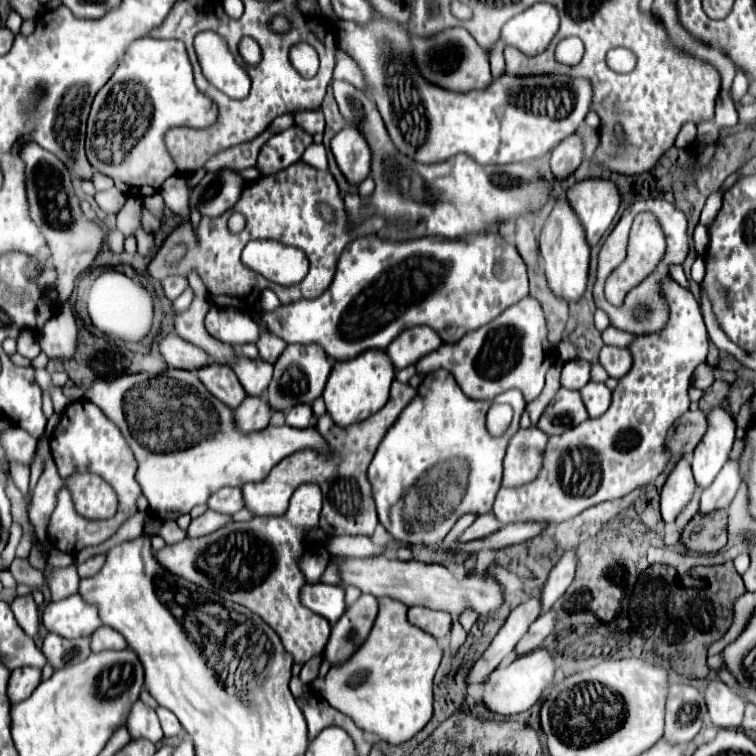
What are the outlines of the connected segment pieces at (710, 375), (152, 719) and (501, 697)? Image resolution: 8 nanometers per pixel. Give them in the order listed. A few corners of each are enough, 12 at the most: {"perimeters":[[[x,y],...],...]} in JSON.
{"perimeters":[[[698,365],[692,385],[706,389],[714,383],[714,367]],[[136,701],[128,731],[158,743],[164,737],[156,711]],[[538,649],[498,667],[482,703],[496,715],[528,711],[554,679]]]}

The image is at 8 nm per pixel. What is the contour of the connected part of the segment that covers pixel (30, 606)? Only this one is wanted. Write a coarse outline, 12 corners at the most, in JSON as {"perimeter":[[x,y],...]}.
{"perimeter":[[32,595],[14,599],[12,611],[26,635],[38,631],[38,607]]}

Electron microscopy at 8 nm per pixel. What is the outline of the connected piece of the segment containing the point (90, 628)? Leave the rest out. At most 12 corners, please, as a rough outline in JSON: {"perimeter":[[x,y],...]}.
{"perimeter":[[80,595],[44,607],[42,623],[66,639],[90,637],[102,625]]}

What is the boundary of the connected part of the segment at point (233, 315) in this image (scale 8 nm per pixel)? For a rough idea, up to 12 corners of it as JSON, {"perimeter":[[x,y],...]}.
{"perimeter":[[210,307],[206,331],[234,345],[256,343],[258,323],[236,309]]}

